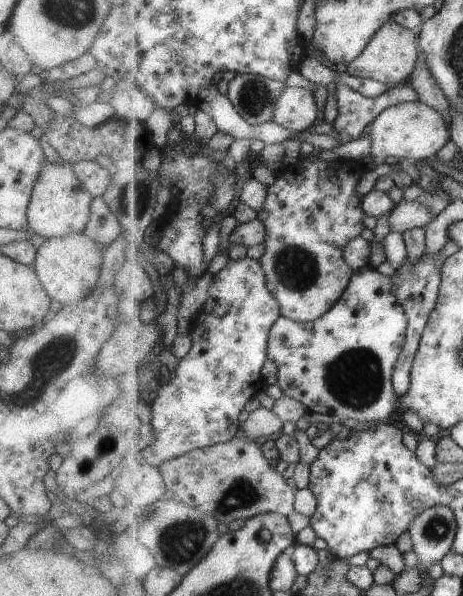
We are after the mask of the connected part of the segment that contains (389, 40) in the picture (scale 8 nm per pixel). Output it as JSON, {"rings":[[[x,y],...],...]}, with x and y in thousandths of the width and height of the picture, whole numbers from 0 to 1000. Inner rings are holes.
{"rings":[[[844,34],[814,59],[808,59],[790,84],[749,109],[747,122],[823,138],[840,148],[875,141],[886,136],[890,119],[903,106],[903,77],[905,62],[898,62],[894,52]]]}

